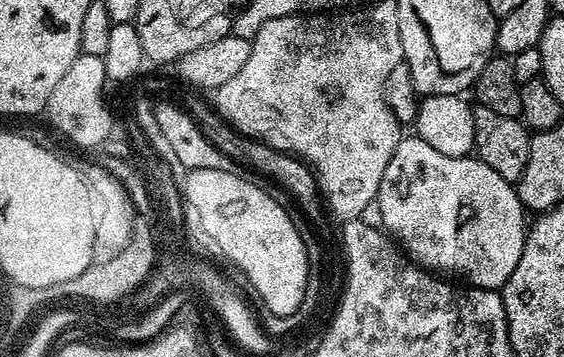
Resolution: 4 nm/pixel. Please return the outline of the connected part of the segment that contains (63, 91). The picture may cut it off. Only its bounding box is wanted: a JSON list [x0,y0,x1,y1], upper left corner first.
[44,54,108,149]

